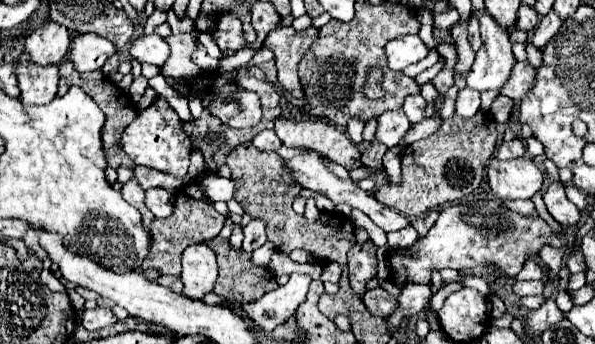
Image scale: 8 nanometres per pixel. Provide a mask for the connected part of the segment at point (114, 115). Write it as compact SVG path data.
M72 71L72 75L60 75L60 81L64 81L64 83L60 83L60 87L58 87L58 95L62 95L62 91L66 91L68 87L76 85L76 87L84 89L84 91L98 103L98 107L104 111L106 123L104 123L104 129L102 129L102 143L104 143L104 155L106 155L106 163L108 163L108 165L106 165L106 181L108 181L110 185L114 185L114 183L116 183L116 167L118 167L118 165L134 167L134 163L130 161L130 157L126 157L126 153L116 147L116 141L120 139L122 131L124 131L124 129L132 123L132 119L136 117L136 107L134 107L132 101L124 101L124 95L118 91L116 85L106 85L106 83L110 83L108 77L104 77L104 75L102 75L102 77L92 77L92 75L102 75L102 73L88 73L88 75L84 77L84 73Z

